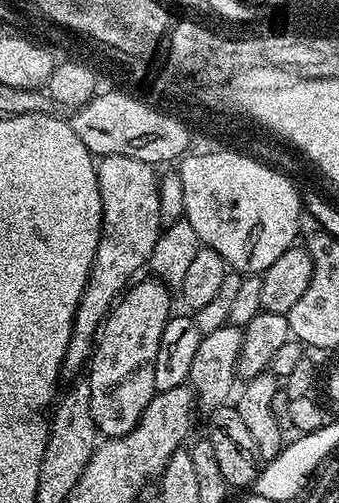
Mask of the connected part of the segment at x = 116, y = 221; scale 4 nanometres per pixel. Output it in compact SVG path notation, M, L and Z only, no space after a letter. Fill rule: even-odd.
M104 154L97 159L96 169L98 171L98 181L96 185L100 190L100 200L102 201L102 235L96 248L96 256L92 260L90 275L86 280L86 287L78 301L78 307L74 313L74 323L72 324L72 336L68 340L66 355L62 361L63 371L71 376L78 376L83 373L88 359L96 345L96 335L100 327L110 312L115 300L131 285L134 273L138 269L145 267L152 256L152 248L156 248L158 235L164 229L164 223L160 216L160 192L158 183L160 174L151 163L144 160L132 160L132 156L116 156L115 154Z

